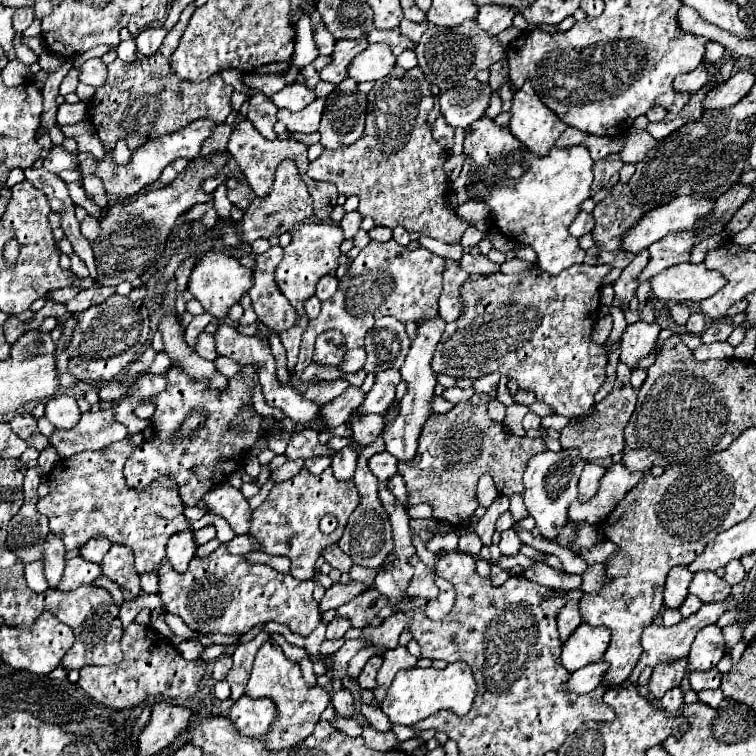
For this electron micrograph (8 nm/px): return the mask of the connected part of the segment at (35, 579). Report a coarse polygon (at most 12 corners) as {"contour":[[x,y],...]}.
{"contour":[[26,564],[26,582],[34,592],[48,590],[44,564]]}

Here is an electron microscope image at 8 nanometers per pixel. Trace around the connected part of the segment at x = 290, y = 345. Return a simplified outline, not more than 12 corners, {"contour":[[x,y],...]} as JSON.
{"contour":[[302,224],[276,268],[298,324],[280,334],[288,370],[308,324],[304,300],[338,268],[338,224]]}

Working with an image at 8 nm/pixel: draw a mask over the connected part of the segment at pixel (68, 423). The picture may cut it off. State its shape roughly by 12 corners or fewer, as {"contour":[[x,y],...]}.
{"contour":[[74,396],[46,402],[46,418],[56,428],[72,428],[80,420]]}

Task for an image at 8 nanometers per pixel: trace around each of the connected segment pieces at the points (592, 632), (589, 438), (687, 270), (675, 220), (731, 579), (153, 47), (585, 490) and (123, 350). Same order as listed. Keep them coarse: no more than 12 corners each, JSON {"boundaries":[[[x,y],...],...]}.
{"boundaries":[[[582,622],[562,644],[568,672],[604,656],[610,630]],[[622,362],[612,392],[560,432],[582,460],[624,450],[638,390]],[[688,262],[650,278],[660,300],[702,302],[726,286],[706,264]],[[678,196],[646,212],[622,236],[638,254],[668,232],[688,230],[712,200]],[[740,560],[726,566],[726,580],[730,586],[740,584],[746,576]],[[148,28],[136,36],[138,52],[156,54],[166,30]],[[586,464],[578,482],[580,500],[588,502],[600,488],[606,468]],[[144,300],[78,312],[68,372],[110,382],[148,340]]]}

